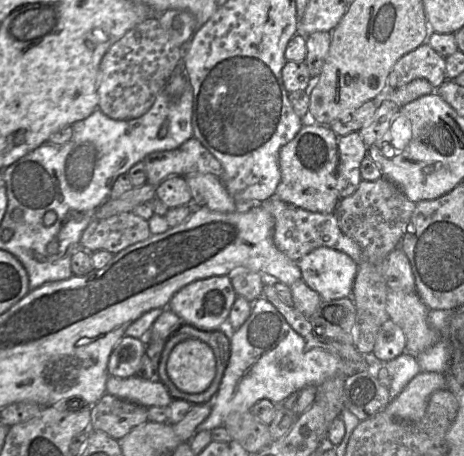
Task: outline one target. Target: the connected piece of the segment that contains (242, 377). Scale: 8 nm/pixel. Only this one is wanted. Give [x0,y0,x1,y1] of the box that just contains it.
[195,297,361,433]

